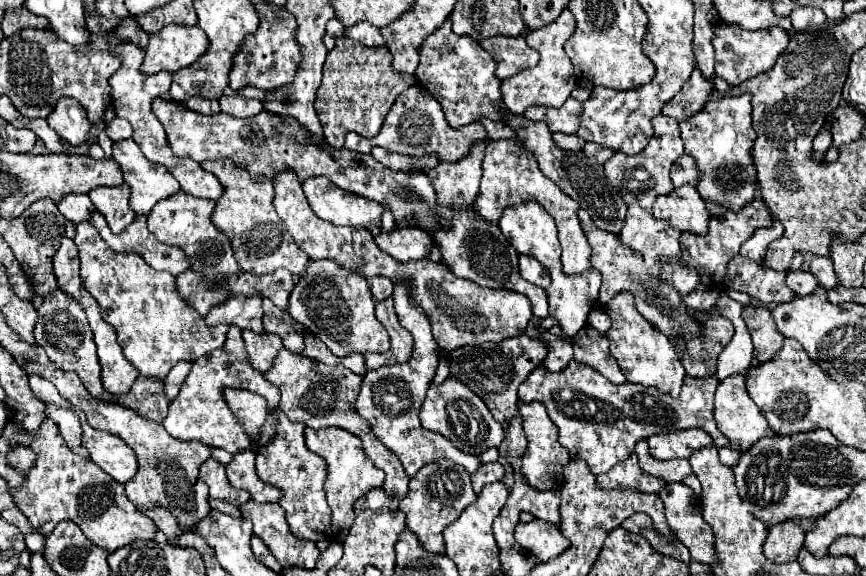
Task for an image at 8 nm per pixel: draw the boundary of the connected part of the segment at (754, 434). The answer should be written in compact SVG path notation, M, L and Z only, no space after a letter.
M745 373L739 375L731 375L729 379L723 379L715 391L715 423L719 427L719 431L729 439L727 447L719 449L719 459L725 465L733 465L737 463L739 455L745 453L745 449L749 449L753 443L757 443L761 437L773 435L773 429L767 425L767 419L761 415L759 407L753 403L753 399L747 393L745 387Z

